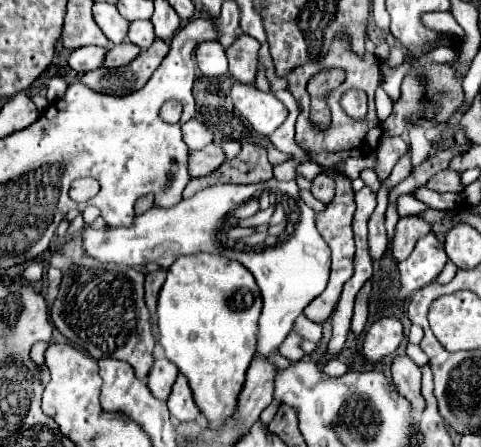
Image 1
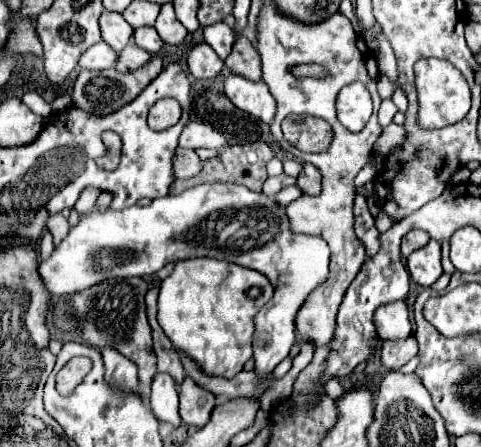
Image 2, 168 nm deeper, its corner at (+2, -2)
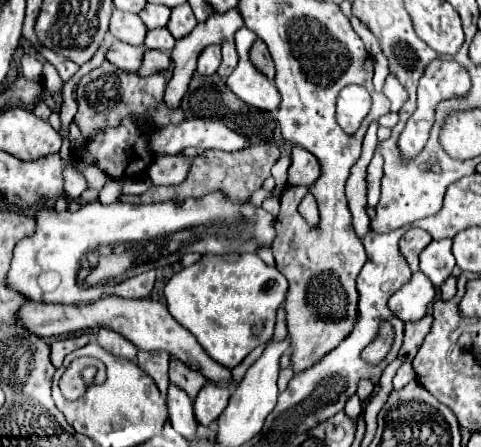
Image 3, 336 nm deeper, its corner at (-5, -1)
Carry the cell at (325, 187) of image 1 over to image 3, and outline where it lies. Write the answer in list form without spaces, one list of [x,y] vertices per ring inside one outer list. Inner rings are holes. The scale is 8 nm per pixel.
[[[294,147],[292,151],[292,167],[288,171],[288,183],[290,185],[302,185],[302,187],[312,187],[320,177],[320,163],[318,159],[302,149]]]

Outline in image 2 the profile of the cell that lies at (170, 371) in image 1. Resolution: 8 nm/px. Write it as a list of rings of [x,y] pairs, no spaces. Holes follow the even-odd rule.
[[[155,374],[151,384],[151,410],[161,422],[169,422],[175,428],[181,424],[181,416],[177,412],[179,396],[177,396],[177,384],[167,374]]]

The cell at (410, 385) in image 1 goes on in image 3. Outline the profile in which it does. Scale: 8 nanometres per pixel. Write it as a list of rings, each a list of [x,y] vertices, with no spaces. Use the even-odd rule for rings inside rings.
[[[424,315],[424,319],[420,319],[420,323],[406,323],[404,327],[404,343],[400,347],[398,357],[402,361],[412,361],[414,355],[418,353],[424,337],[428,335],[432,325],[432,315]]]

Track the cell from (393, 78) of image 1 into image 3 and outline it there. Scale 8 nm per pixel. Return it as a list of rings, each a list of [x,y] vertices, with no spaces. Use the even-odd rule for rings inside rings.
[[[375,150],[374,157],[368,165],[368,207],[374,207],[378,203],[380,197],[380,179],[382,179],[382,155],[378,150]],[[376,159],[376,163],[374,163]]]

